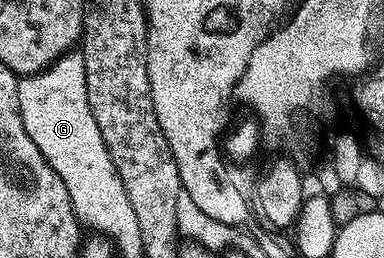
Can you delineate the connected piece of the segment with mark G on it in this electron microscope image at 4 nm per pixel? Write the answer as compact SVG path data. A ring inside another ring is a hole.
M83 53L62 55L40 73L21 77L16 87L26 133L66 186L76 217L85 227L97 226L100 232L112 230L112 178L116 169L102 140L102 132L98 132L94 112L90 112Z

